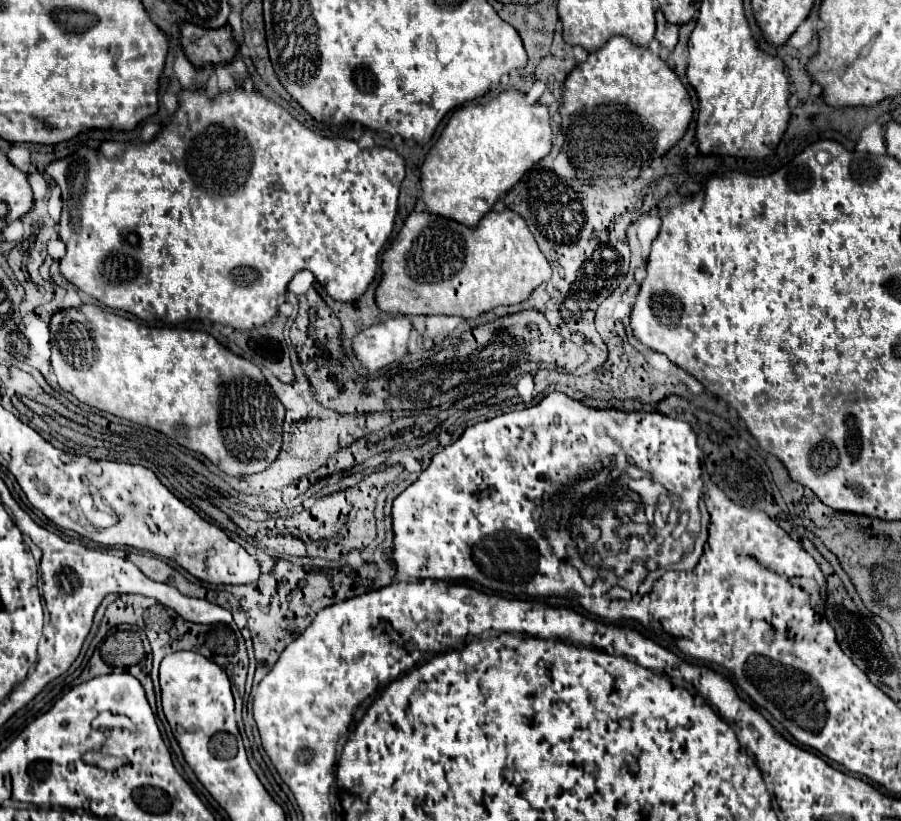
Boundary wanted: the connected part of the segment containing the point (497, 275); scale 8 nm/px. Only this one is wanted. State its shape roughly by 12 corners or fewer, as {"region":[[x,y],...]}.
{"region":[[412,213],[380,311],[478,317],[552,267],[526,221]]}

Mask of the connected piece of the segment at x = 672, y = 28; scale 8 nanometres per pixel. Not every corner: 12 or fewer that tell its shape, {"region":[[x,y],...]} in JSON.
{"region":[[656,9],[656,39],[668,51],[678,41],[678,25]]}

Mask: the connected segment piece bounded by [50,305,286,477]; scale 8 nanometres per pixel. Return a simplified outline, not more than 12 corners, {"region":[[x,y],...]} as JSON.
{"region":[[52,317],[78,401],[232,477],[282,449],[260,367],[204,331]]}

